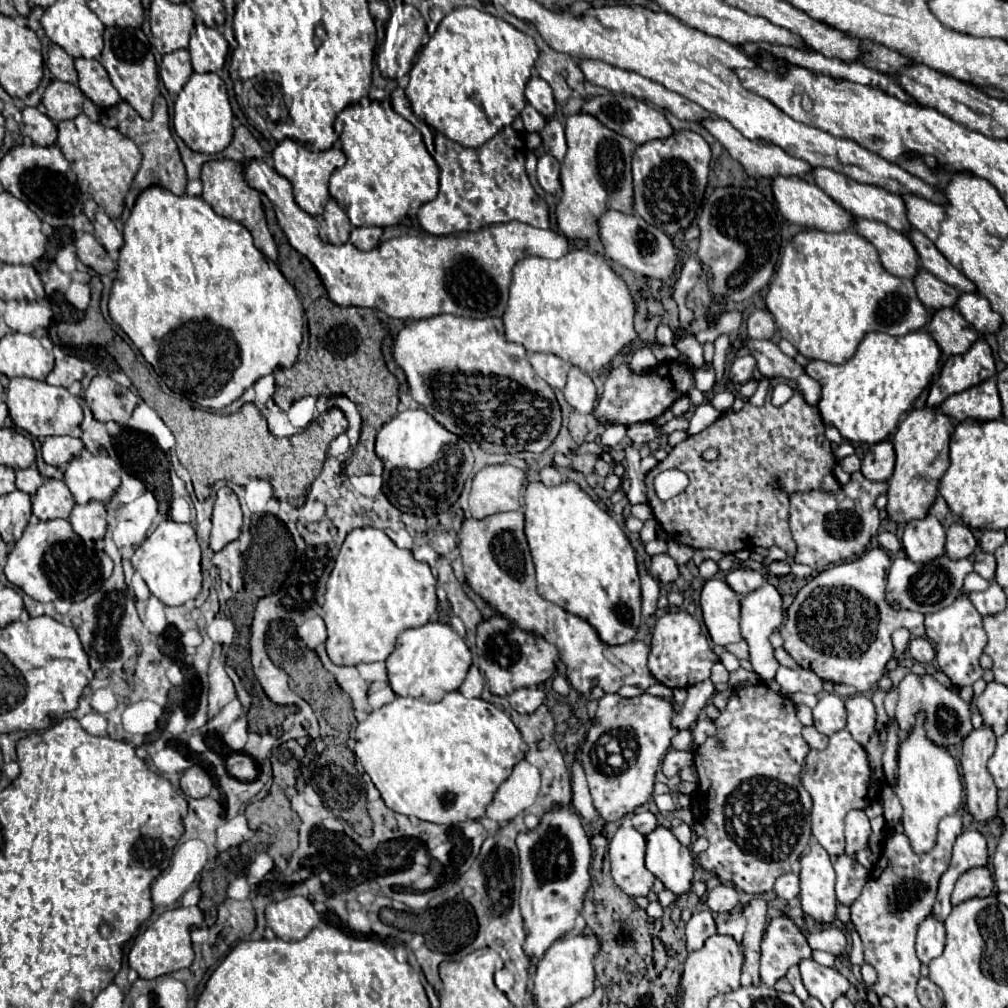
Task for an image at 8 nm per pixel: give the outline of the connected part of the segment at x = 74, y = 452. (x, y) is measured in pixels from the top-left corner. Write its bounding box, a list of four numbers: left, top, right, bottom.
[43,437,83,467]

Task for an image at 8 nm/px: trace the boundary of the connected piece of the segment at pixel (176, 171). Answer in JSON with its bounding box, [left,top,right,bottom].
[103,97,187,201]

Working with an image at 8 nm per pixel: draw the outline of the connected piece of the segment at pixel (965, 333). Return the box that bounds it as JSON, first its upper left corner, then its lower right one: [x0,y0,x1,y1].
[929,309,979,355]

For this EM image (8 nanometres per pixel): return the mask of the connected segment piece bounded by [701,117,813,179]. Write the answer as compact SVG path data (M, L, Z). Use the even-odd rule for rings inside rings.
M709 117L709 119L703 119L701 125L729 151L729 155L731 155L733 159L737 159L737 161L743 165L745 173L751 175L751 177L769 177L769 179L775 179L775 175L799 175L801 179L805 179L805 177L809 177L811 171L813 171L809 163L787 155L787 153L785 153L781 147L777 147L777 145L771 145L771 143L767 143L767 141L749 141L749 139L745 139L745 137L743 137L729 121L725 121L725 119Z

